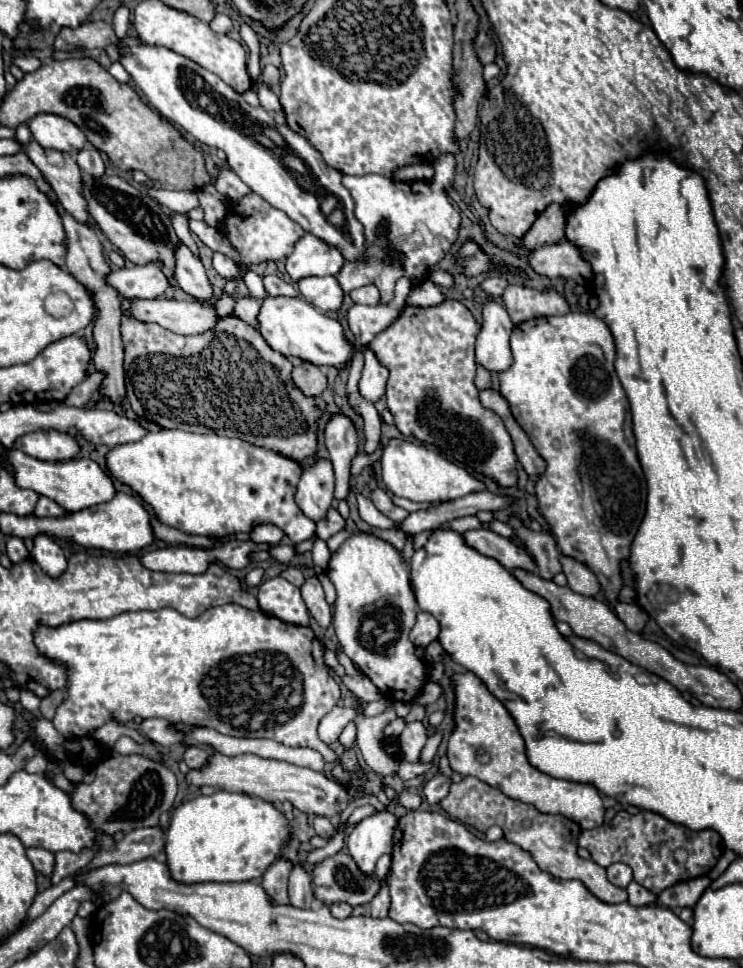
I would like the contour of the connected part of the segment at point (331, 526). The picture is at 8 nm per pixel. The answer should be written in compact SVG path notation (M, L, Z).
M329 509L327 517L317 523L317 535L319 535L319 539L323 539L323 541L327 541L329 537L333 537L333 535L339 533L341 529L345 529L345 519L339 515L337 509Z

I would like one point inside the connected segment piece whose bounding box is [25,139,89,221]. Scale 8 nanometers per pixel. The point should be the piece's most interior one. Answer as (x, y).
(61, 172)

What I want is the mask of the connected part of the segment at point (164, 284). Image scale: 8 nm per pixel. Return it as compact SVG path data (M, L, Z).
M159 261L135 265L131 269L115 269L107 281L127 299L155 299L171 287L167 277L163 277L163 265L159 265Z

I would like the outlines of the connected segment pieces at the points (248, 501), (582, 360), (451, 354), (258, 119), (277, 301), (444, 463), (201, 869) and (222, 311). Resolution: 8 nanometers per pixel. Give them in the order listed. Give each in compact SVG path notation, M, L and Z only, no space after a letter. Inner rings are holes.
M161 429L147 433L143 439L127 445L115 447L107 455L107 469L121 483L129 485L133 491L147 501L161 523L175 527L187 535L231 535L231 533L251 533L257 525L273 523L285 531L285 535L297 545L315 533L315 523L303 515L299 505L295 505L295 485L299 483L301 463L283 457L271 449L251 445L249 441L221 437L217 433L197 435L181 429Z
M569 311L567 315L537 317L515 325L511 333L511 351L513 365L499 373L499 391L509 401L515 421L523 427L539 455L547 461L547 469L535 485L539 509L549 521L561 553L585 563L597 575L617 617L627 625L627 629L641 633L649 615L637 605L619 601L619 591L623 587L621 561L629 557L631 541L643 521L647 485L631 435L623 429L629 401L615 375L615 345L611 331L593 313Z
M447 299L441 305L435 307L405 307L399 317L381 331L373 341L371 349L375 351L377 359L389 367L391 375L387 381L387 405L389 411L395 417L397 429L405 437L415 437L423 443L431 443L437 449L443 451L443 455L475 469L477 473L483 473L487 477L493 477L503 487L515 487L517 485L517 457L513 451L511 437L497 413L483 407L479 401L479 391L475 387L475 337L479 333L479 325L473 319L471 311L455 301Z
M123 37L117 39L117 47L121 49L121 65L131 75L131 81L143 91L147 101L171 123L183 127L197 141L223 149L227 153L229 167L241 177L243 183L251 187L253 193L261 195L273 207L285 211L295 223L299 223L305 231L317 235L329 245L341 249L345 259L361 259L363 257L363 227L353 217L353 199L345 185L341 183L341 173L325 165L319 151L303 137L293 133L287 125L275 125L271 113L261 107L251 107L243 101L243 95L233 91L223 79L215 73L203 69L191 59L159 45L147 45L141 37ZM185 69L185 77L181 79L181 71ZM271 127L275 129L287 143L285 149L267 147L259 143L259 131ZM285 155L297 155L301 163L297 167L285 167ZM333 195L343 211L343 225L337 227L321 213L321 201Z
M267 295L261 303L259 315L259 333L265 343L283 353L285 357L299 357L303 361L311 361L315 365L335 365L343 367L349 361L351 345L343 337L343 327L339 321L329 319L311 303L301 297L271 297Z
M391 439L381 457L381 467L383 467L383 483L385 487L397 495L405 497L417 503L441 503L441 501L451 501L459 499L467 493L479 493L485 489L485 483L469 475L461 465L445 459L437 449L415 441L405 441L405 439Z
M217 791L213 795L199 795L191 801L185 801L173 811L171 825L165 833L165 855L167 855L167 867L171 877L183 885L191 883L227 883L227 881L251 881L259 879L265 869L275 861L281 847L289 841L287 833L287 819L283 813L279 813L271 803L261 801L257 797L249 797L243 793L229 793L229 791Z
M229 281L225 287L223 287L223 295L221 299L215 299L215 301L205 301L219 317L227 317L233 313L233 307L235 307L235 299L233 299L233 291L235 291L235 281Z

